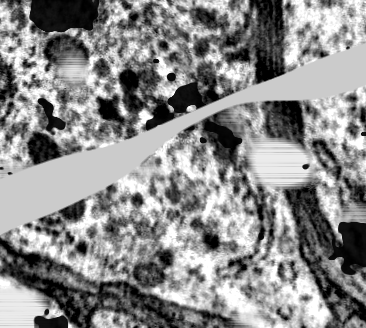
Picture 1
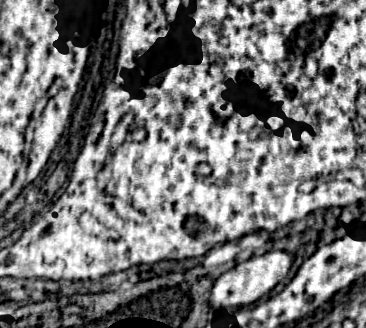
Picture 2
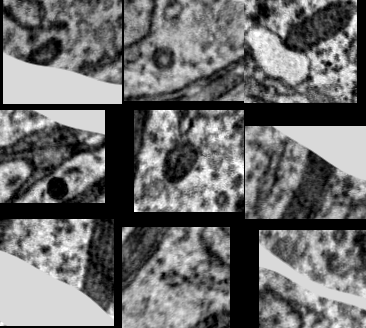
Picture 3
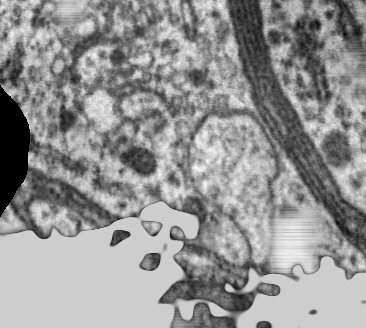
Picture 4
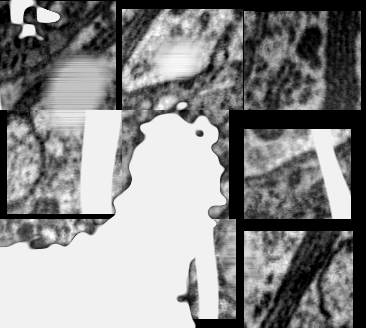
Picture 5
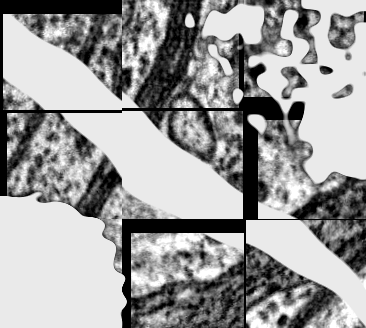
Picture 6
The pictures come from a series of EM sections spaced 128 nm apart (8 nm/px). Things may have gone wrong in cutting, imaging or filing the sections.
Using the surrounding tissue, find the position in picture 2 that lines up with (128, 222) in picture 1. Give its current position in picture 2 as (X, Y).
(236, 177)

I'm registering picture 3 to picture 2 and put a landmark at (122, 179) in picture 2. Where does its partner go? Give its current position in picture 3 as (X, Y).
(207, 240)

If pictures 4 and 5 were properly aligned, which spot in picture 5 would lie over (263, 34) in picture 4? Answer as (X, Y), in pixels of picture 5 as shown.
(316, 61)

